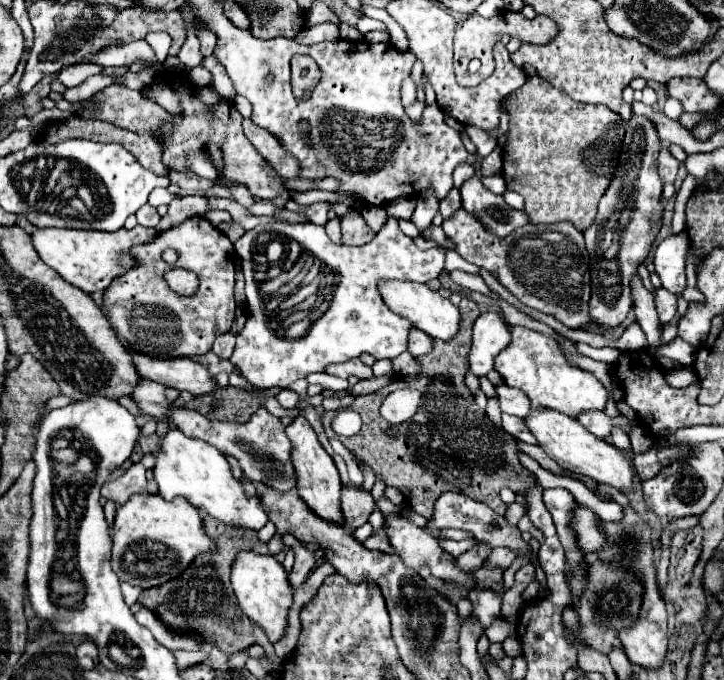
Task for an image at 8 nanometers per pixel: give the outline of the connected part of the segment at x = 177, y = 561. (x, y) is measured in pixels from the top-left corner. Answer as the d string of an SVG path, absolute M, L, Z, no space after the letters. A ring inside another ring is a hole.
M131 495L127 503L117 507L113 521L111 567L119 581L137 587L157 587L185 571L199 555L213 551L213 541L205 535L201 513L187 499L177 497L165 501L161 495Z

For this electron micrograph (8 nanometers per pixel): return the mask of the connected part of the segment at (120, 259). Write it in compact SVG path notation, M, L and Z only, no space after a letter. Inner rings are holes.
M137 225L135 229L119 229L113 233L107 231L77 231L77 229L57 229L57 227L35 227L31 241L39 257L53 267L65 281L79 287L85 293L105 291L109 283L133 265L133 259L127 255L129 249L137 243L147 243L157 235L155 229Z

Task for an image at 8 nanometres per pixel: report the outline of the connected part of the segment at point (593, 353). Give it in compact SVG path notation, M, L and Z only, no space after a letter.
M579 343L577 349L579 349L581 353L587 353L587 357L591 357L591 359L595 359L595 361L605 361L605 363L609 363L609 365L617 363L617 361L619 361L619 355L621 355L621 351L619 351L617 347L601 347L601 349L595 349L595 347L589 347L589 345L585 345L585 343Z

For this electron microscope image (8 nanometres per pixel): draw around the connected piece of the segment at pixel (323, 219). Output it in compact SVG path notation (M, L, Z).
M289 199L285 207L287 207L289 211L293 211L293 213L299 213L299 215L307 217L307 219L309 219L309 221L313 221L313 223L319 223L319 225L325 225L325 223L327 223L327 211L329 211L329 203L299 205L299 203L295 203L293 199Z

